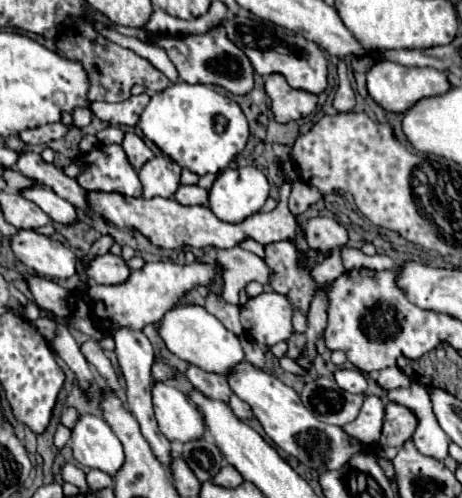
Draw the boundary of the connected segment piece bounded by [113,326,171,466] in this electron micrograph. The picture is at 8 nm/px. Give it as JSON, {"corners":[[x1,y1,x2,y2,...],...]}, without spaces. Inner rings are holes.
{"corners":[[121,326,113,332,113,340,115,340,115,346,117,346,115,352,117,352,117,358,119,358,119,366,123,370,125,382,127,382,127,406,129,406,131,414,137,418,137,422,141,426,141,434,147,438,157,460,163,466,169,466,171,442,161,434,157,420,155,420,155,414,153,414,153,402,151,402,151,364,155,360,151,342,147,340,147,336,141,330,131,330,131,328,125,328,125,326]]}

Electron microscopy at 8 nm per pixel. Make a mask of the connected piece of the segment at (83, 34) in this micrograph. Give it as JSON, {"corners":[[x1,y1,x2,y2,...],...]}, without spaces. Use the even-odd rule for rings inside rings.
{"corners":[[79,24,79,26,73,26,73,28,65,28,57,36,57,40,59,40,59,42,55,42,57,44,57,52,61,56,65,56,67,60,79,62,85,68,85,72,89,76,87,98,91,102,95,102,95,100,123,102,123,100,127,100,131,96,131,88,135,84,143,84,149,94,165,90,171,84,169,78,163,72,159,72,157,68,153,68,145,58,137,56,135,52,131,52,127,48,121,48,119,44,113,44,111,40,101,36,89,24]]}

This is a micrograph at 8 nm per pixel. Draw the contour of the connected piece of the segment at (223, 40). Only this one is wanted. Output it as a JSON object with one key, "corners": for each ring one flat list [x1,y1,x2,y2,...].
{"corners":[[217,26,209,30,207,34,191,36,161,36,157,40,157,46,163,46,171,62,175,64,179,76,189,84,211,84,221,86,227,92,233,94,247,94,253,88,253,66,249,64,249,58,227,38,225,26]]}

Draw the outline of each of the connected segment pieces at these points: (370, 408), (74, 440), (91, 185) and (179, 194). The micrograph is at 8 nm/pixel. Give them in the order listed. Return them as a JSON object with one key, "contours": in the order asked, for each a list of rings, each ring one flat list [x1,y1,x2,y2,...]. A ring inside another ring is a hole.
{"contours":[[[365,396,359,416,345,426,345,432,349,432,349,436,353,436,355,440,361,440,363,444,377,446,381,436,383,416,385,416,385,400,379,396]],[[81,416,71,430,71,448,79,464,101,470,111,478,125,462,123,444,103,418]],[[99,144,89,154,77,158,83,174,77,182,89,192,107,192,121,196,141,196,141,182,119,144]],[[181,186,173,196,181,206,205,206,209,202,207,190,199,186]]]}

